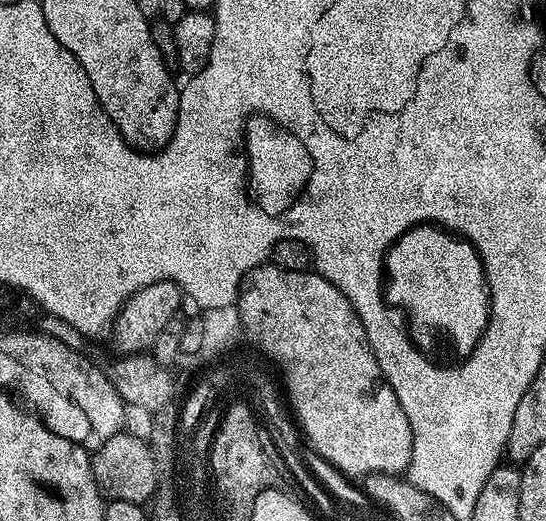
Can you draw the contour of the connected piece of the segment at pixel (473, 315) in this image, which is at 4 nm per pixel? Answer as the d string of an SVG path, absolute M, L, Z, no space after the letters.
M418 231L418 235L410 235L400 237L391 245L387 251L384 260L384 294L387 304L391 308L403 307L406 315L414 323L419 323L432 338L438 343L446 343L446 347L452 354L457 357L465 357L470 355L476 349L476 345L482 339L482 334L486 332L486 323L483 318L486 316L486 291L482 291L482 275L478 275L478 259L474 259L474 251L470 251L470 247L466 247L466 243L458 243L458 239L454 239L454 235L442 235L442 231L430 231L430 235L422 235L422 231Z

